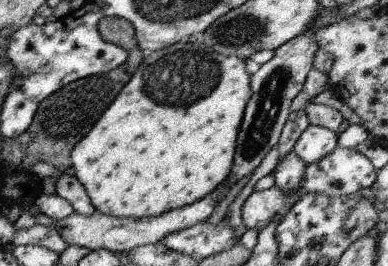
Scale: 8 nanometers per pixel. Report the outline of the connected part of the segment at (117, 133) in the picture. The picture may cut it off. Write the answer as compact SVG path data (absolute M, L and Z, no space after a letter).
M196 41L176 42L162 50L147 53L136 73L132 75L128 85L124 85L112 105L105 110L100 120L93 125L91 131L71 152L71 173L85 188L92 206L102 214L124 218L157 217L177 208L188 206L213 193L230 176L236 154L238 133L242 126L245 110L253 95L251 76L245 60L232 56L224 56L209 49L205 44Z

